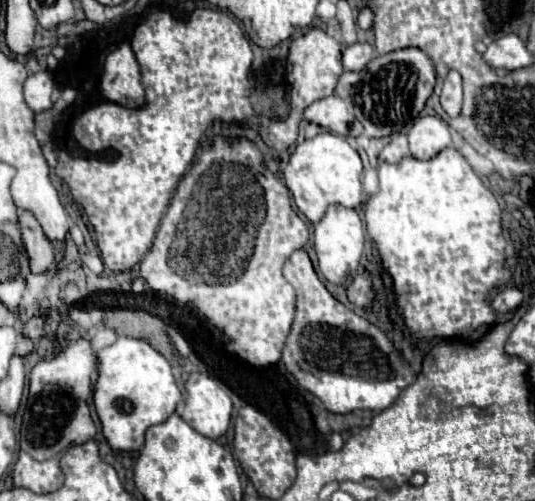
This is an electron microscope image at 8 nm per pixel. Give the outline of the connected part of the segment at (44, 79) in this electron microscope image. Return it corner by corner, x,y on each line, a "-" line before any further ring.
39,70
27,76
23,92
25,92
25,102
29,108
39,114
43,110
49,110
53,106
51,102
51,90
53,90
53,78
49,70

